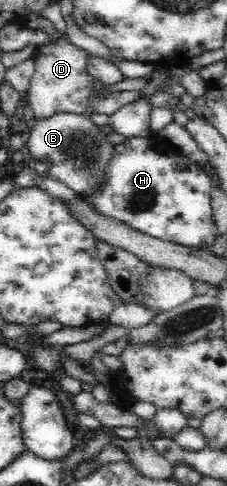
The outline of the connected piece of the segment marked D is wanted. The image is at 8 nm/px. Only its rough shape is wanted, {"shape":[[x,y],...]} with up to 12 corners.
{"shape":[[50,19],[26,91],[34,115],[87,113],[89,52]]}

